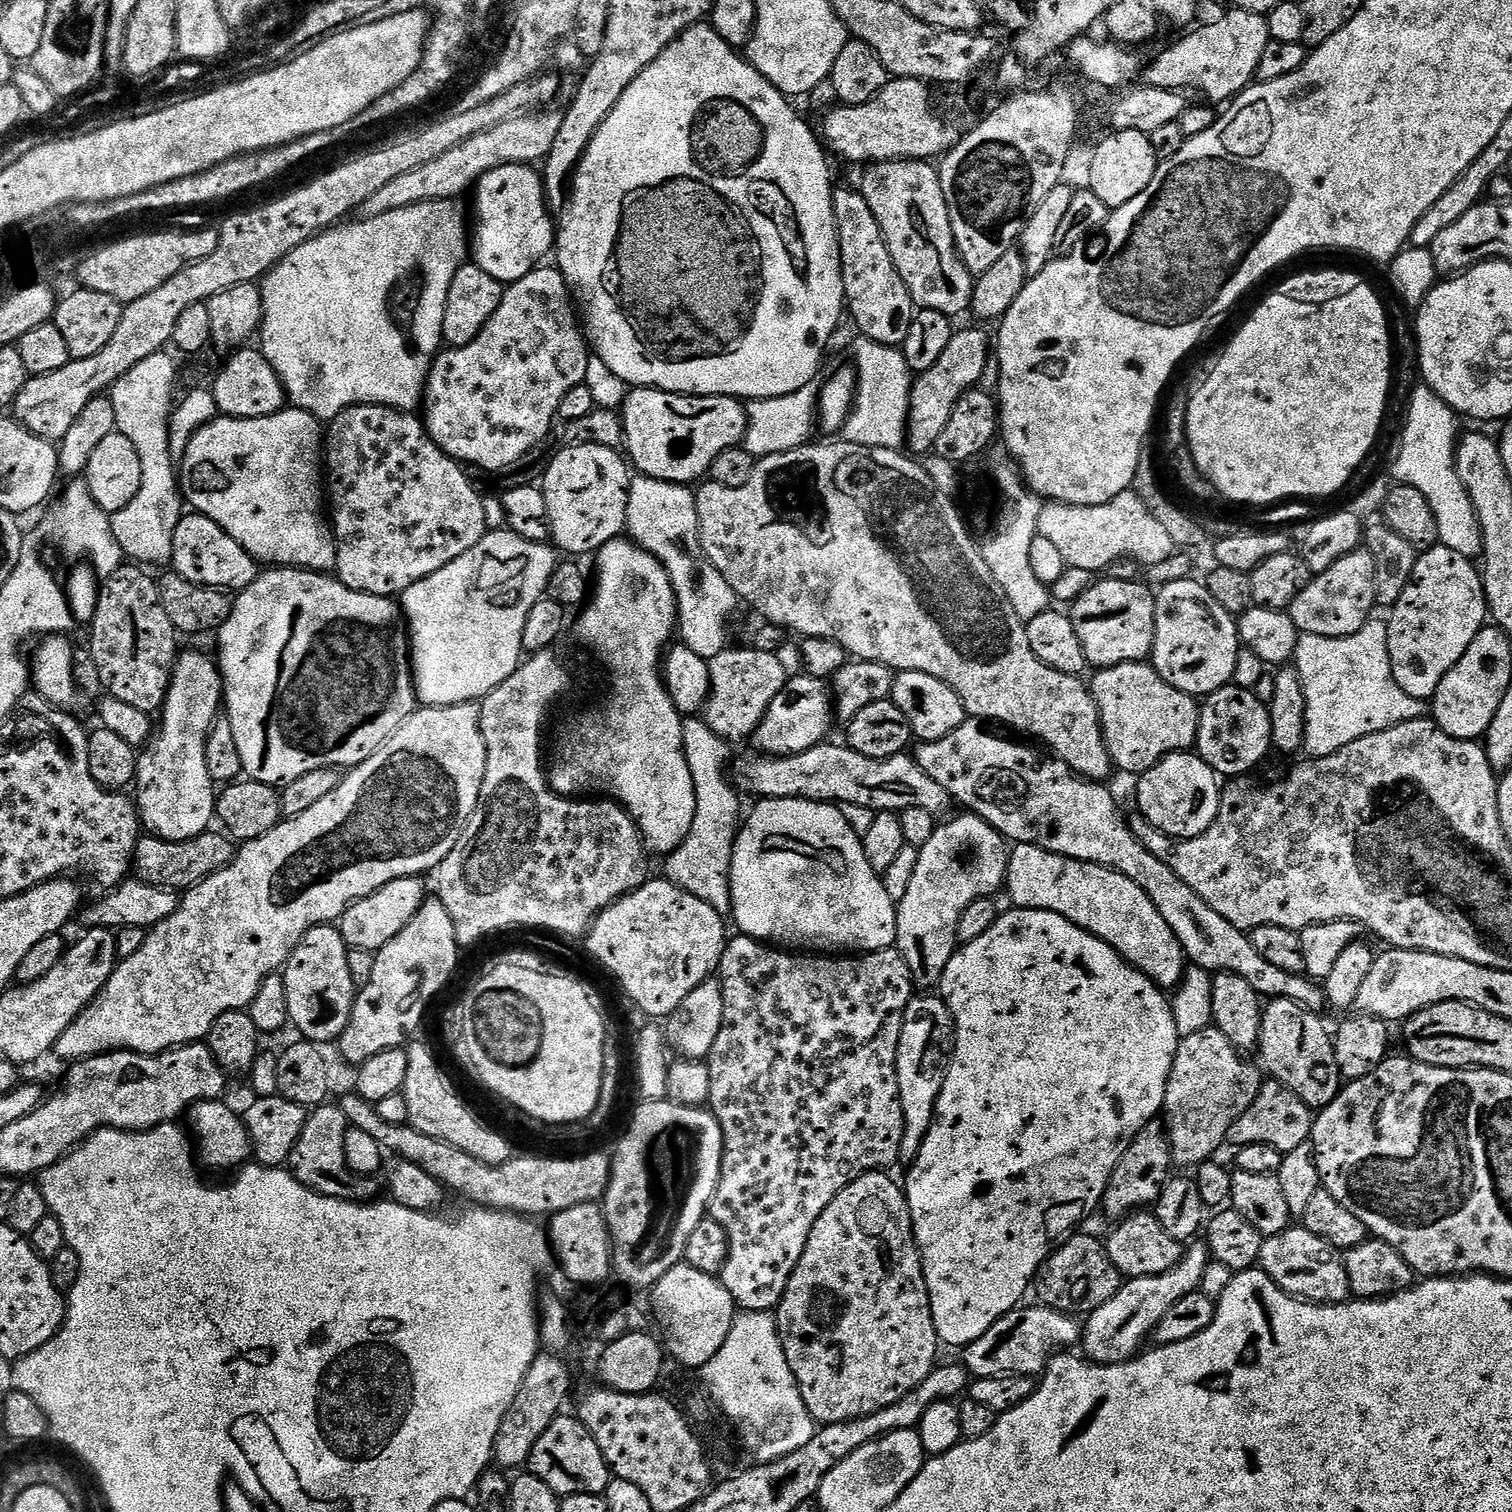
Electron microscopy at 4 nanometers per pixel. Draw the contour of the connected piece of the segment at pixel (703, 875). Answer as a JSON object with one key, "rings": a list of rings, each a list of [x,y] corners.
{"rings":[[[692,714],[684,720],[682,726],[682,742],[686,762],[690,766],[690,778],[694,778],[694,822],[690,826],[690,834],[673,852],[667,853],[663,875],[672,884],[677,884],[682,890],[694,894],[694,898],[702,898],[714,910],[722,914],[731,913],[732,910],[732,855],[736,845],[736,834],[742,827],[742,812],[740,816],[741,793],[730,779],[730,744],[710,728],[707,722],[699,715]]]}

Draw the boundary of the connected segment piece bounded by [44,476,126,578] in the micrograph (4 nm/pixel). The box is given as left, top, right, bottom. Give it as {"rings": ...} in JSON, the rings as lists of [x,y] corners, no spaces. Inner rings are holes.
{"rings":[[[76,476],[69,480],[72,481],[69,482],[60,501],[47,509],[49,512],[44,516],[44,532],[50,539],[64,544],[70,555],[87,558],[91,567],[96,569],[97,577],[113,576],[125,563],[126,557],[112,533],[112,517],[102,506],[98,506],[98,502],[94,502],[87,477]]]}

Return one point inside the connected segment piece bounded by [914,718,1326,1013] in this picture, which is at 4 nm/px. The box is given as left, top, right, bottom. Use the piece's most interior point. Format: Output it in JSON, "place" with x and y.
{"place":[1029,801]}

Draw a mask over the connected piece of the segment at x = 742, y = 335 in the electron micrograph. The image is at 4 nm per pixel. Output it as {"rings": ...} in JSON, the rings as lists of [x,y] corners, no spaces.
{"rings":[[[701,22],[701,23],[699,23],[699,24],[693,24],[693,25],[692,25],[692,27],[690,27],[690,28],[687,28],[687,29],[686,29],[686,31],[685,31],[685,32],[683,32],[683,34],[681,34],[681,36],[679,36],[679,38],[677,38],[677,39],[676,39],[676,40],[675,40],[675,41],[674,41],[674,42],[670,42],[670,46],[666,46],[666,50],[662,50],[662,54],[658,54],[658,58],[654,58],[654,62],[650,62],[650,66],[646,66],[646,70],[642,70],[642,74],[638,74],[638,78],[634,78],[634,82],[630,82],[630,86],[626,86],[626,94],[622,94],[622,98],[618,98],[618,102],[617,102],[617,103],[616,103],[616,105],[615,105],[615,106],[614,106],[614,110],[610,110],[610,114],[609,114],[609,115],[608,115],[608,117],[607,117],[607,118],[606,118],[606,122],[602,122],[602,126],[601,126],[601,127],[600,127],[600,128],[599,128],[599,130],[598,130],[598,131],[597,131],[597,132],[596,132],[596,133],[595,133],[595,134],[594,134],[594,138],[593,138],[593,139],[592,139],[592,141],[591,141],[591,142],[590,142],[590,146],[589,146],[589,147],[588,147],[588,149],[587,149],[587,150],[586,150],[586,154],[585,154],[585,155],[584,155],[584,156],[583,156],[583,158],[582,158],[582,159],[581,159],[581,160],[580,160],[580,165],[579,165],[579,166],[578,166],[578,167],[577,167],[577,168],[576,168],[576,170],[575,170],[575,173],[574,173],[574,175],[573,175],[573,177],[572,177],[572,179],[571,179],[571,181],[570,181],[570,195],[569,195],[569,196],[568,196],[568,197],[567,197],[567,200],[566,200],[566,207],[565,207],[565,208],[564,208],[564,209],[563,209],[563,212],[562,212],[562,215],[564,215],[564,217],[562,217],[562,218],[561,218],[561,220],[560,220],[560,217],[559,217],[559,220],[558,220],[558,228],[559,228],[559,231],[557,231],[557,234],[556,234],[556,242],[555,242],[555,245],[554,245],[554,257],[555,257],[555,256],[556,256],[556,260],[557,260],[557,261],[556,261],[556,260],[555,260],[555,263],[556,263],[556,264],[557,264],[557,265],[558,265],[558,267],[559,267],[559,270],[560,270],[560,273],[561,273],[561,274],[563,274],[563,276],[565,276],[565,278],[567,278],[567,280],[568,280],[568,286],[569,286],[569,289],[570,289],[570,291],[571,291],[571,293],[572,293],[572,295],[573,295],[573,297],[574,297],[574,300],[575,300],[575,303],[576,303],[576,304],[577,304],[577,305],[578,305],[578,312],[579,312],[579,315],[580,315],[580,316],[581,316],[581,317],[582,317],[582,328],[583,328],[583,331],[584,331],[584,332],[585,332],[585,333],[586,333],[586,336],[587,336],[587,339],[588,339],[588,340],[589,340],[589,341],[590,341],[590,344],[591,344],[591,347],[592,347],[592,348],[593,348],[593,349],[594,349],[594,352],[595,352],[595,355],[598,355],[598,356],[600,356],[600,357],[601,357],[601,358],[602,358],[602,362],[606,362],[606,366],[610,366],[610,370],[614,370],[614,374],[618,374],[618,378],[622,378],[622,379],[623,379],[623,380],[625,380],[625,381],[626,381],[626,383],[628,383],[628,384],[629,384],[629,385],[630,385],[630,386],[639,386],[639,387],[641,387],[641,388],[661,388],[661,389],[662,389],[662,391],[664,391],[664,392],[686,392],[686,393],[688,393],[688,395],[690,395],[690,396],[735,396],[735,397],[737,397],[737,398],[739,398],[739,399],[740,399],[740,400],[741,400],[741,401],[744,401],[744,402],[751,402],[751,401],[753,401],[753,400],[761,400],[761,399],[762,399],[762,398],[778,398],[778,397],[779,397],[779,396],[785,396],[785,395],[786,395],[786,394],[794,394],[794,390],[800,390],[800,389],[801,389],[801,388],[802,388],[802,386],[806,386],[806,385],[807,385],[807,384],[811,384],[811,383],[813,383],[813,381],[815,381],[815,380],[816,380],[816,379],[817,379],[817,377],[816,377],[816,371],[818,371],[818,370],[819,370],[819,368],[820,368],[820,363],[822,363],[822,362],[823,362],[823,360],[824,360],[824,351],[826,351],[826,350],[827,350],[827,348],[828,348],[828,343],[830,343],[830,342],[831,342],[831,340],[832,340],[832,335],[834,335],[834,334],[835,334],[835,332],[836,332],[836,327],[838,327],[838,326],[839,326],[839,324],[840,324],[840,315],[841,315],[841,316],[842,316],[842,317],[843,317],[843,316],[844,316],[844,315],[845,315],[845,312],[846,312],[846,301],[845,301],[845,298],[844,298],[844,278],[843,278],[843,276],[842,276],[842,266],[841,266],[841,265],[840,265],[840,242],[839,242],[839,240],[838,240],[838,234],[837,234],[837,233],[836,233],[836,215],[835,215],[835,214],[834,214],[834,206],[833,206],[833,205],[832,205],[832,194],[833,194],[833,191],[834,191],[834,183],[833,183],[833,184],[832,184],[832,172],[831,172],[831,170],[830,170],[830,169],[828,169],[828,160],[827,160],[827,158],[826,158],[826,157],[824,157],[824,152],[825,152],[825,153],[826,153],[826,148],[825,148],[825,145],[824,145],[824,144],[823,144],[823,143],[821,143],[821,141],[820,141],[820,140],[819,140],[819,139],[818,139],[818,136],[817,136],[817,140],[818,140],[818,141],[816,141],[816,136],[815,136],[815,134],[814,134],[814,133],[812,133],[812,128],[811,128],[811,126],[810,126],[810,125],[808,125],[808,124],[807,124],[807,122],[806,122],[806,121],[804,121],[804,120],[803,120],[803,118],[802,118],[802,117],[800,117],[800,116],[799,116],[799,114],[798,114],[798,113],[796,113],[796,112],[795,112],[795,110],[794,110],[794,109],[792,109],[792,104],[793,104],[793,101],[792,101],[792,100],[791,100],[791,99],[789,99],[789,97],[787,97],[787,96],[785,96],[785,95],[784,95],[784,93],[783,93],[783,92],[780,92],[780,91],[779,91],[779,90],[778,90],[778,89],[777,89],[777,88],[775,88],[775,86],[773,86],[773,85],[772,85],[772,83],[771,83],[771,82],[769,82],[769,80],[768,80],[768,79],[766,79],[766,77],[765,77],[765,76],[764,76],[764,75],[762,75],[762,73],[761,73],[761,72],[760,72],[760,71],[759,71],[759,70],[757,70],[757,68],[755,68],[755,67],[754,67],[754,66],[753,66],[753,65],[752,65],[752,64],[749,64],[749,63],[748,63],[748,61],[747,61],[747,59],[745,59],[745,57],[744,57],[744,56],[743,56],[743,55],[741,55],[741,53],[740,53],[740,52],[739,52],[739,51],[737,51],[737,49],[735,49],[735,48],[733,48],[733,47],[732,47],[732,45],[731,45],[731,44],[728,44],[728,43],[727,43],[727,42],[725,42],[725,41],[724,41],[724,38],[723,38],[723,36],[721,36],[721,35],[720,35],[720,33],[719,33],[719,32],[717,32],[717,31],[716,31],[716,29],[715,29],[715,27],[713,27],[713,25],[712,25],[712,24],[711,24],[711,23],[708,23],[708,22]]]}

